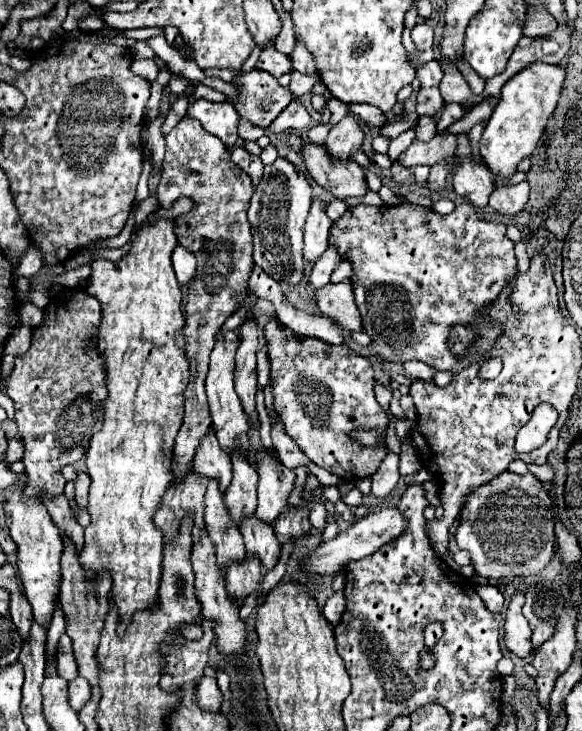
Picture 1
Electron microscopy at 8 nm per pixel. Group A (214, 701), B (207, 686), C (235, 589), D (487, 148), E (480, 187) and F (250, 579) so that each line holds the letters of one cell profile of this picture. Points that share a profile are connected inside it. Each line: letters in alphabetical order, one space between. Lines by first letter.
A B
C F
D
E

